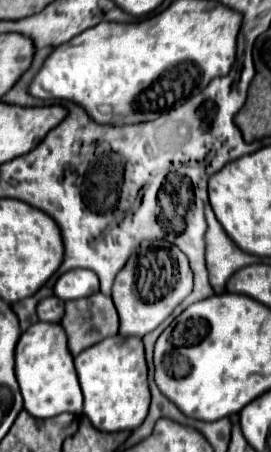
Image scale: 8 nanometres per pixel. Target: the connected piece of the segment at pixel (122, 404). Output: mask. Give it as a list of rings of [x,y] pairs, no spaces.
[[[112,336],[100,344],[84,350],[74,358],[80,378],[84,406],[82,414],[100,432],[124,432],[138,428],[148,416],[150,390],[148,390],[148,366],[144,360],[144,346],[140,338]]]

